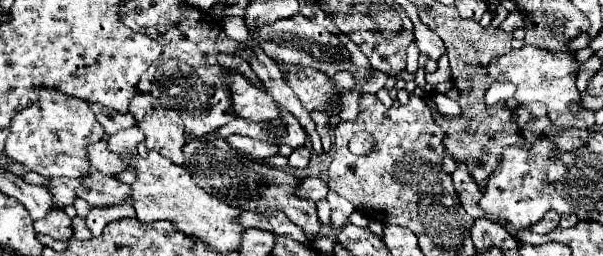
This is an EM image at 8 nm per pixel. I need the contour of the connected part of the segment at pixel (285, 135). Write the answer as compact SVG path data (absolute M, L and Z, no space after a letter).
M281 111L281 117L277 117L275 121L267 121L267 123L243 121L239 117L219 129L221 137L229 137L233 133L247 135L257 141L267 141L273 145L289 145L291 149L297 149L297 147L305 145L305 141L307 141L303 127L289 111Z

